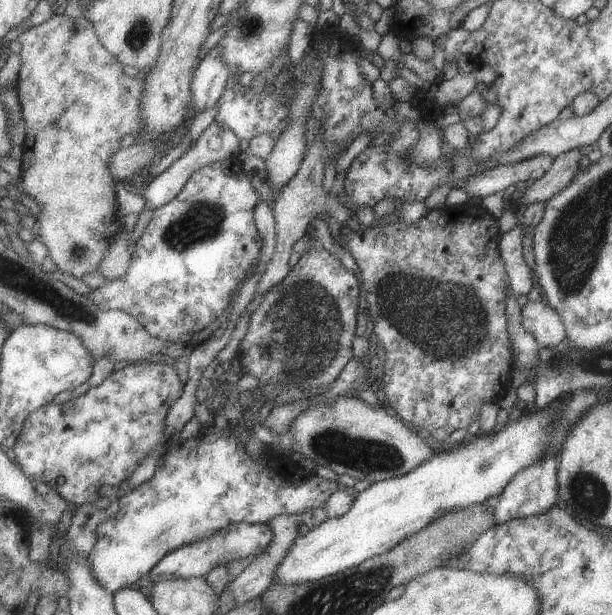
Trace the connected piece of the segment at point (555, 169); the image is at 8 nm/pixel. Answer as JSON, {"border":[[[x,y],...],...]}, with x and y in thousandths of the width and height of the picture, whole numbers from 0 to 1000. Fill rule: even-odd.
{"border":[[[938,242],[905,257],[899,276],[859,306],[853,322],[843,322],[842,333],[853,340],[876,327],[899,325],[907,315],[917,314],[948,276],[948,257],[958,252],[959,242]]]}

